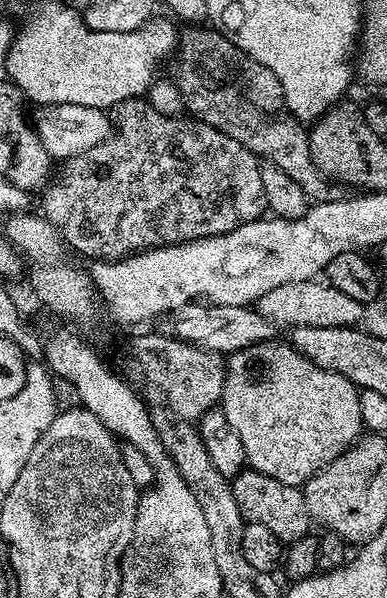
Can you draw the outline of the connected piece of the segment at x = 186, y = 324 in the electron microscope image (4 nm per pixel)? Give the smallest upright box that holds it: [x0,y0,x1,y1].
[169,301,272,357]

